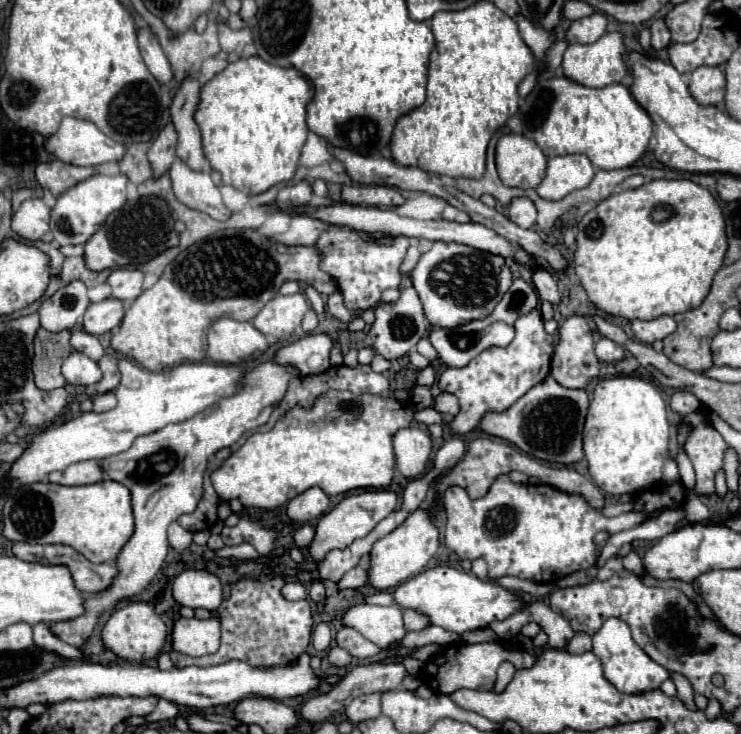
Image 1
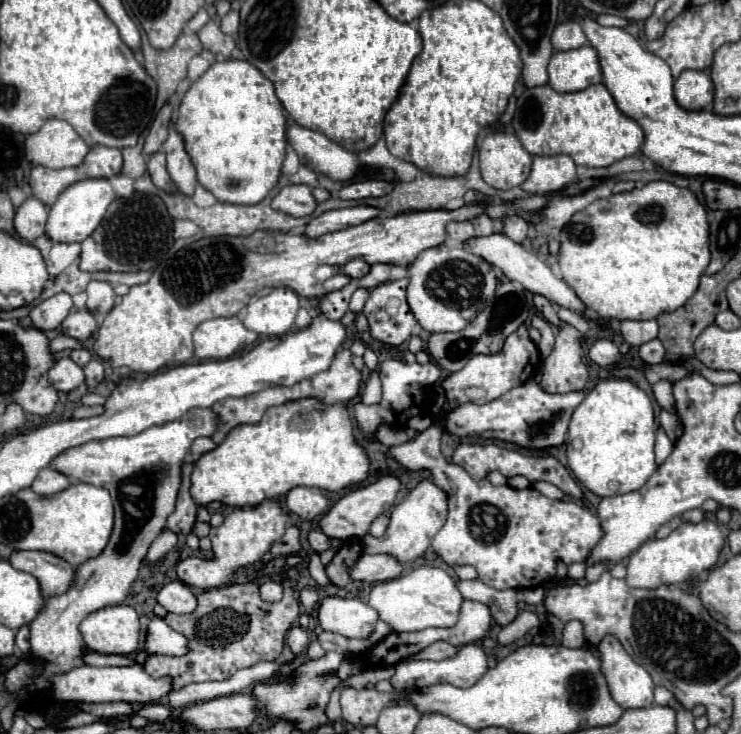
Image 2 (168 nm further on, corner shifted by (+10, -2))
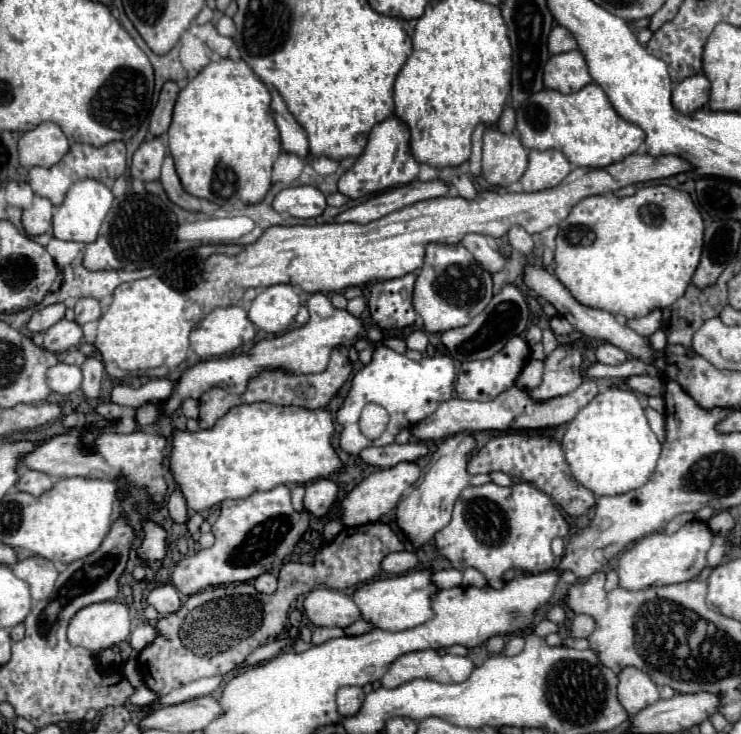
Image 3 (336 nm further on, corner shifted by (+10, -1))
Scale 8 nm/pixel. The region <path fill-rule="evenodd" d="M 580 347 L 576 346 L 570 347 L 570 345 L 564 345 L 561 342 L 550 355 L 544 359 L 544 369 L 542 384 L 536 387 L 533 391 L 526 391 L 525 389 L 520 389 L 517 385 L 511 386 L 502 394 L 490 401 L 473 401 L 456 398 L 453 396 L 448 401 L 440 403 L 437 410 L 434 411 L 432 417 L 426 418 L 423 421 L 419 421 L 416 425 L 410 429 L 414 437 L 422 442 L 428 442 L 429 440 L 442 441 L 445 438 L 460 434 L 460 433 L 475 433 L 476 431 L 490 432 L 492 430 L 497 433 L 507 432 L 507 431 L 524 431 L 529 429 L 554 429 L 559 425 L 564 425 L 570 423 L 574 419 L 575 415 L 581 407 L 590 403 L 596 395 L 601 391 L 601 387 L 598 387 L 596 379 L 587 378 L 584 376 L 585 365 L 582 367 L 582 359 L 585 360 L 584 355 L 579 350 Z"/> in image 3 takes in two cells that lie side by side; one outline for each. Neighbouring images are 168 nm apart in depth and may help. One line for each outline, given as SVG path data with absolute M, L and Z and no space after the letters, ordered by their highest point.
M561 342L550 355L544 359L542 384L529 393L532 398L545 401L552 397L568 395L574 392L585 381L585 365L582 367L584 355L580 347L570 347Z
M585 378L585 381L577 387L574 392L568 395L552 397L539 401L532 398L529 391L520 389L517 385L511 386L502 394L490 401L473 401L456 398L453 396L448 401L440 403L437 410L434 411L432 417L419 421L410 429L414 437L422 442L429 440L442 441L445 438L460 434L460 433L475 433L476 431L490 432L492 430L497 433L507 431L524 431L529 429L554 429L559 425L570 423L581 407L590 403L596 395L601 391L601 387L596 385L598 381L593 378Z

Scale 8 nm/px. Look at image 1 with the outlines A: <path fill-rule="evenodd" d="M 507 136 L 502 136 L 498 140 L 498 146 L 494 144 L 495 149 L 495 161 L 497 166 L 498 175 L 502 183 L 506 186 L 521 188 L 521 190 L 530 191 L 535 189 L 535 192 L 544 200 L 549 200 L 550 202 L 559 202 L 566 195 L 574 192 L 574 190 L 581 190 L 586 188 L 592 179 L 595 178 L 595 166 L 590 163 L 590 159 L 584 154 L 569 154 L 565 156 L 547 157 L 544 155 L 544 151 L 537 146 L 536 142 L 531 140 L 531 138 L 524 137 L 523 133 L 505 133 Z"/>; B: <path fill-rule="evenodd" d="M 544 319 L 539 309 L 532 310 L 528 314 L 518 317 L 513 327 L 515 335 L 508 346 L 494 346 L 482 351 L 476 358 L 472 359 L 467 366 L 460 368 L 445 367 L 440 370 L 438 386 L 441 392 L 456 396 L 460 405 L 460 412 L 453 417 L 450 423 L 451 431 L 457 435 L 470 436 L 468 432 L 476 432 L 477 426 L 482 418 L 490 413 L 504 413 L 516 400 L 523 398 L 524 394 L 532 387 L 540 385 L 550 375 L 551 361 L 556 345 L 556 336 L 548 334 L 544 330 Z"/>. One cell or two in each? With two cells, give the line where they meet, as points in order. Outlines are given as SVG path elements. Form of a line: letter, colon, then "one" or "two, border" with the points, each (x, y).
A: two, border (548, 158), (545, 174), (535, 188)
B: one

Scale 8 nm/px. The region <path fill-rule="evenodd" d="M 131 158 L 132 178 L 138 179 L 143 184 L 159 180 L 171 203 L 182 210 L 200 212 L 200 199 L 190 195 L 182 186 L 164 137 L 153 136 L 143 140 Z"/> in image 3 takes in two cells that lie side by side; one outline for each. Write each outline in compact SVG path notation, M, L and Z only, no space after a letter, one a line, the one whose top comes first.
M153 136L143 140L131 157L131 177L143 184L159 180L165 154L168 152L164 137Z
M169 151L164 156L159 181L163 185L164 192L166 192L165 194L171 203L175 204L175 206L179 206L182 210L200 212L199 197L190 195L190 193L184 189L184 186L182 186L180 177L178 177L178 172L176 171L174 159Z

